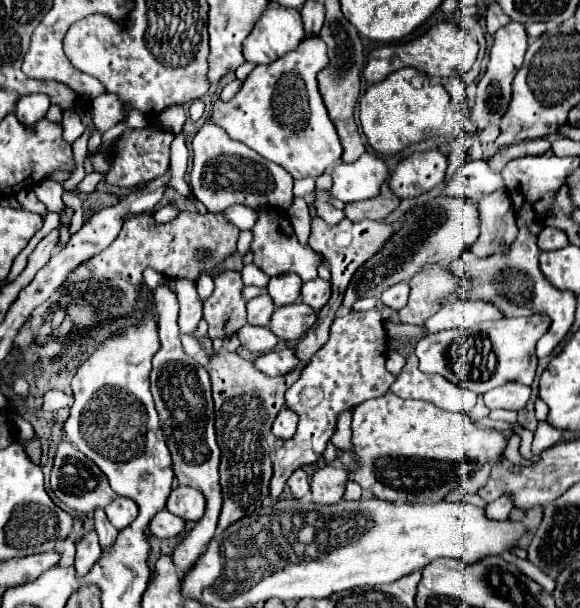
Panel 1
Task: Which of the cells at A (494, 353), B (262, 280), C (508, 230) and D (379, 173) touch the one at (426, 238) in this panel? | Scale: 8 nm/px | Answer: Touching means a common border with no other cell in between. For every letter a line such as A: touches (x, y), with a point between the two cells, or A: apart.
A: apart
B: apart
C: touches (478, 223)
D: apart

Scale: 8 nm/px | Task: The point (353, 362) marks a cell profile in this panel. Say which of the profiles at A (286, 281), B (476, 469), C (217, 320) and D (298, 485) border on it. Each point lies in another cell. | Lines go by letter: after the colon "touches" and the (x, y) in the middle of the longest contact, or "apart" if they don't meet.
A: apart
B: touches (370, 399)
C: apart
D: touches (292, 473)

